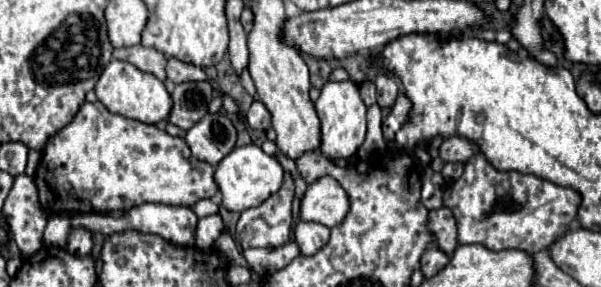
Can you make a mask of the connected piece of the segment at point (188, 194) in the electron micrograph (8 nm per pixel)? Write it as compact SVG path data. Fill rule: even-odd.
M85 103L75 115L73 123L55 133L45 149L35 173L41 205L49 213L81 211L81 213L109 213L115 209L129 209L139 203L163 203L191 207L199 199L213 197L219 189L213 177L215 169L191 155L187 143L181 137L171 137L155 125L147 125L123 115L113 115L103 103Z

